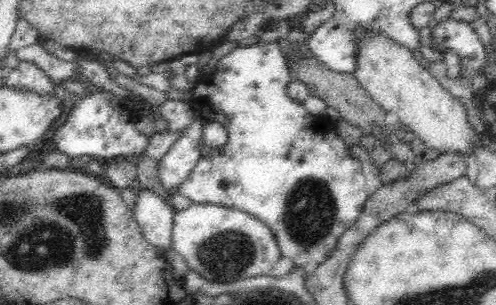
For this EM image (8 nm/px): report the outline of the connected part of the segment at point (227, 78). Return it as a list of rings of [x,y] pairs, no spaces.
[[[251,41],[236,47],[231,53],[219,59],[214,69],[195,84],[191,95],[195,103],[194,108],[197,111],[197,115],[203,120],[223,124],[228,132],[228,141],[223,147],[211,147],[209,153],[202,156],[196,163],[189,177],[181,185],[178,185],[176,192],[190,199],[193,204],[215,204],[232,207],[253,215],[253,217],[263,222],[273,232],[273,236],[277,240],[277,246],[279,246],[280,259],[289,259],[293,267],[303,270],[303,265],[306,263],[313,262],[319,265],[332,254],[338,239],[361,215],[364,203],[369,198],[369,193],[367,189],[368,182],[365,179],[366,168],[363,167],[361,162],[351,156],[349,148],[345,146],[345,143],[334,132],[335,128],[331,119],[324,113],[318,116],[310,114],[307,112],[303,103],[293,100],[287,95],[285,87],[292,80],[289,74],[286,60],[277,42],[267,43],[267,45],[257,45]]]

